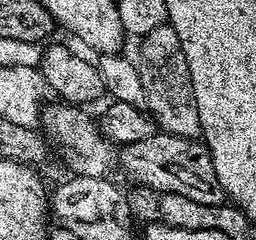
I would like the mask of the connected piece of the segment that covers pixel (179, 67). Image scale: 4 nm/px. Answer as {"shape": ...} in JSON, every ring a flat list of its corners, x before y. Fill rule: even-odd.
{"shape":[[167,22,162,26,154,26,150,34,139,37,138,44,138,67,142,78,144,102,159,131,169,132,187,140,197,139,201,135,198,102,194,98,190,66,186,66,186,53,182,51,178,30,174,30,174,26]]}

